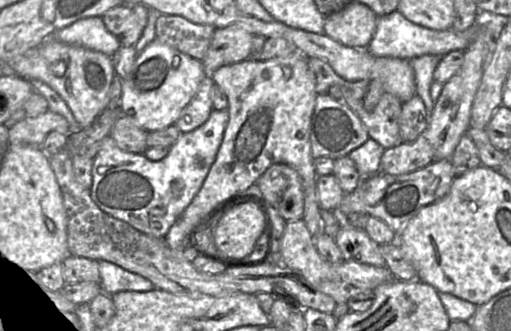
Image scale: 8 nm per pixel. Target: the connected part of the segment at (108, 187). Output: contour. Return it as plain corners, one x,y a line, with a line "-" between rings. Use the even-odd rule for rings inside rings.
213,109
203,125
191,132
181,133
169,148
168,154
159,161
149,161
143,154
124,152
116,146
111,136
105,137
92,162
92,183
89,189
91,200
110,217
125,222
149,236
164,238
201,189
216,159
228,120
228,109

